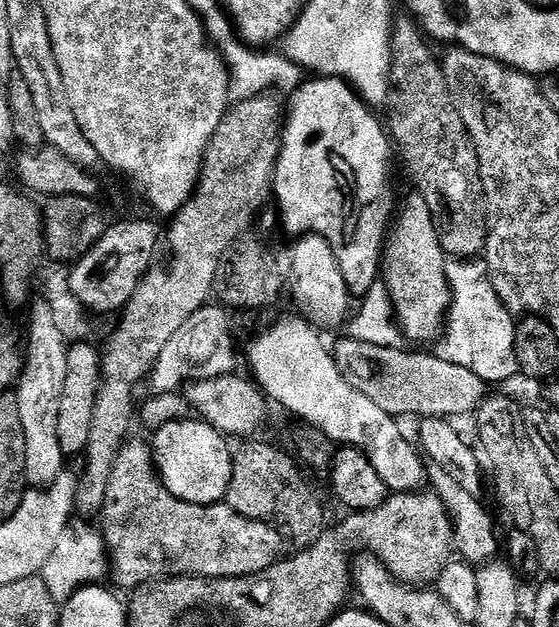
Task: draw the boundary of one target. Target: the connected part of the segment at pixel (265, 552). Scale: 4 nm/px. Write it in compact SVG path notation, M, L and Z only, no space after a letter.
M128 440L120 449L109 475L109 491L101 514L101 532L109 550L109 577L126 591L168 577L244 577L260 573L280 560L280 530L266 521L254 521L230 509L225 503L194 505L177 499L159 480L153 453L139 441Z

